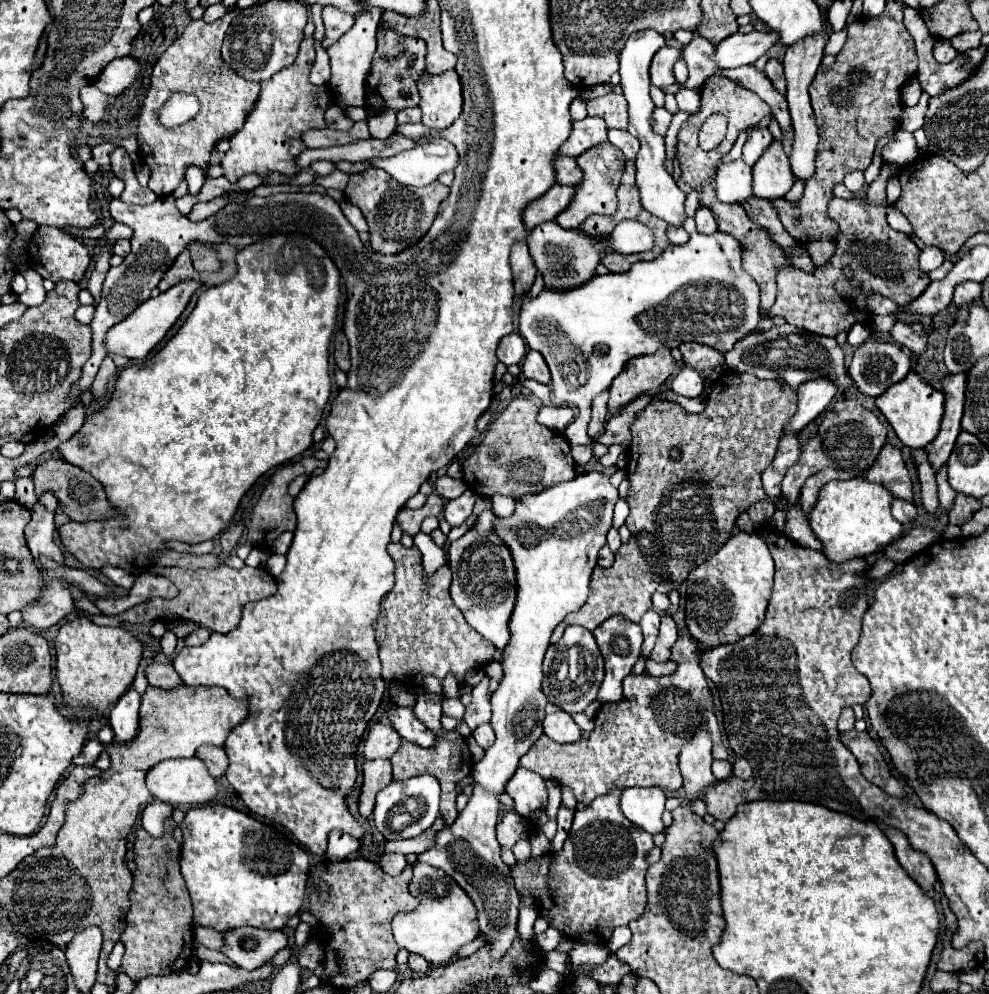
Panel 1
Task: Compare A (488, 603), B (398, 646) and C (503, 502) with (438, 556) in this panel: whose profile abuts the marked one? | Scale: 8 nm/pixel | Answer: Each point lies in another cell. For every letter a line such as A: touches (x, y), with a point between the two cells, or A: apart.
A: touches (446, 555)
B: touches (422, 564)
C: apart

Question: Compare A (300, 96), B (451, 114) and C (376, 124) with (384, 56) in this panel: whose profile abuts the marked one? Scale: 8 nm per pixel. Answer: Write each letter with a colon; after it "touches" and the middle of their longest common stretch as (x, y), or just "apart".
A: apart
B: touches (417, 88)
C: touches (386, 111)

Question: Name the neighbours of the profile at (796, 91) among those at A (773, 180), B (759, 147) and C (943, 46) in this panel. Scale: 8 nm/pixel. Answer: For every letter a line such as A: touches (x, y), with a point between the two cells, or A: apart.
A: touches (790, 168)
B: apart
C: apart

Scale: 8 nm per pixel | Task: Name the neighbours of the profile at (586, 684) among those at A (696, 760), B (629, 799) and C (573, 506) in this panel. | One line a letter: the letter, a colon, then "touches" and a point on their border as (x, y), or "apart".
A: apart
B: apart
C: touches (543, 674)

